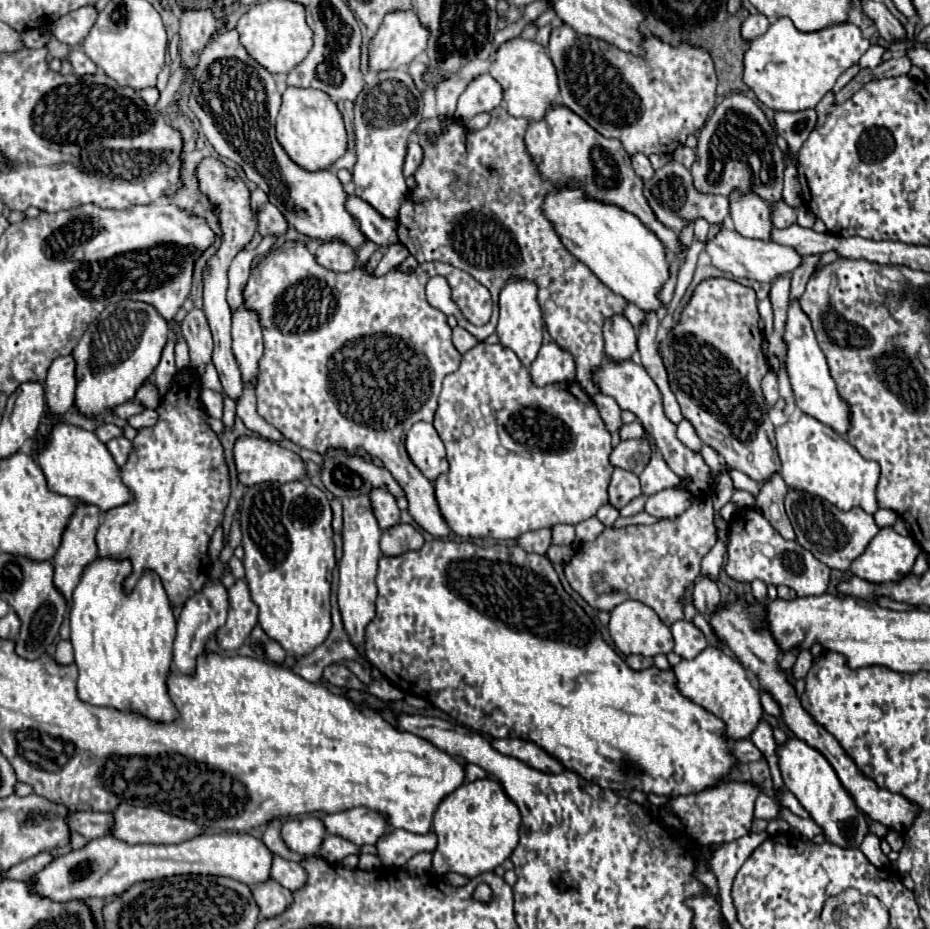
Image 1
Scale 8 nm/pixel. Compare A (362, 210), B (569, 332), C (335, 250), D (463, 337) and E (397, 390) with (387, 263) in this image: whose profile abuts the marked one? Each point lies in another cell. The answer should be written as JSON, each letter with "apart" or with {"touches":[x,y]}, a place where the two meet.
{"A":{"touches":[391,245]},"B":{"touches":[405,246]},"C":"apart","D":"apart","E":{"touches":[383,274]}}

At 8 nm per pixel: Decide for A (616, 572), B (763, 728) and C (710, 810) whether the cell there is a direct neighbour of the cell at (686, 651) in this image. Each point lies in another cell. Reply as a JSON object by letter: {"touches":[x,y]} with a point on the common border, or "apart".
{"A":{"touches":[676,621]},"B":"apart","C":"apart"}

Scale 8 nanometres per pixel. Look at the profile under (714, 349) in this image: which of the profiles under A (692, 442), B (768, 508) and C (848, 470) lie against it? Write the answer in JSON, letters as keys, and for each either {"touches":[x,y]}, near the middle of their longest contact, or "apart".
{"A":{"touches":[694,428]},"B":{"touches":[769,478]},"C":{"touches":[777,450]}}

